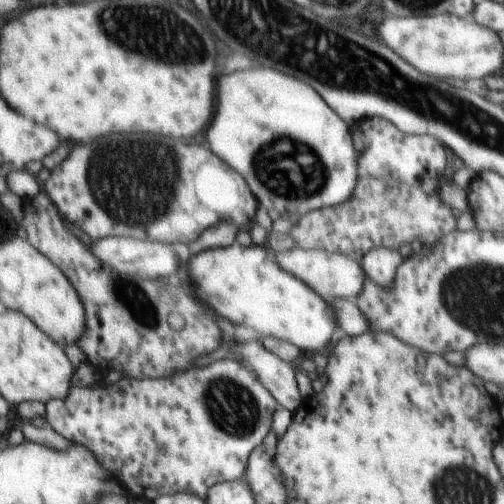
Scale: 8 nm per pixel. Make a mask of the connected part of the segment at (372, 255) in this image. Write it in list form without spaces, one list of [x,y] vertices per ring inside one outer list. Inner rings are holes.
[[[378,246],[368,250],[361,258],[359,264],[365,276],[379,286],[389,286],[394,278],[395,271],[402,263],[397,249]]]

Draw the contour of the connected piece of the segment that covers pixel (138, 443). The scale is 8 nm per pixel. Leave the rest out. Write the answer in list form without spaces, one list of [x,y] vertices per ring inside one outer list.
[[[231,359],[215,360],[215,362],[209,362],[207,366],[187,370],[187,374],[177,374],[171,378],[157,378],[157,380],[143,380],[143,382],[135,382],[135,380],[131,382],[131,380],[121,378],[107,388],[71,387],[62,399],[47,401],[44,406],[44,419],[47,420],[47,424],[65,440],[87,446],[93,454],[99,454],[99,458],[103,458],[103,462],[99,462],[99,464],[107,466],[107,470],[111,470],[119,478],[119,482],[123,482],[123,490],[127,490],[131,496],[135,496],[135,498],[143,496],[143,498],[153,500],[159,494],[170,495],[188,492],[189,494],[195,493],[203,502],[207,489],[211,485],[241,479],[243,471],[246,469],[246,462],[249,460],[249,454],[253,452],[255,446],[261,445],[265,440],[273,422],[273,414],[279,408],[274,395],[259,382],[257,376],[247,366]]]

